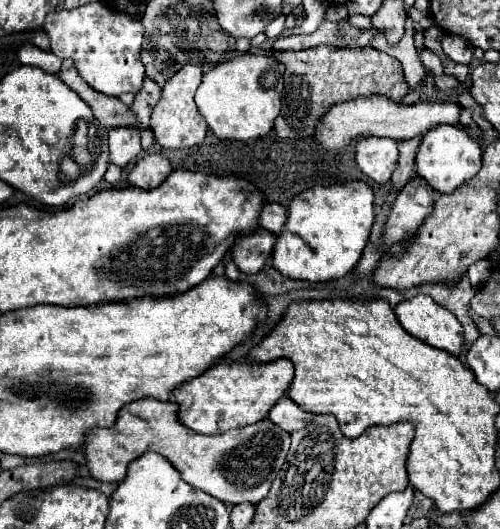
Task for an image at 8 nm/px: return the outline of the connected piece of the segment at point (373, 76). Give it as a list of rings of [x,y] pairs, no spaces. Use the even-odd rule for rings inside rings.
[[[317,45],[303,51],[275,51],[275,59],[285,65],[283,109],[275,119],[275,133],[283,139],[307,139],[315,131],[315,123],[335,103],[355,97],[381,93],[393,101],[401,101],[409,93],[401,63],[373,47],[341,49],[333,45]]]

